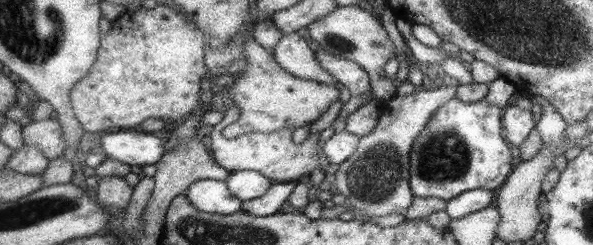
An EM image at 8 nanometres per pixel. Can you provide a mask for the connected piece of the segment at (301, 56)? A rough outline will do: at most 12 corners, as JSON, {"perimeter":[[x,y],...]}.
{"perimeter":[[296,32],[273,51],[277,65],[299,79],[333,86],[313,49]]}

